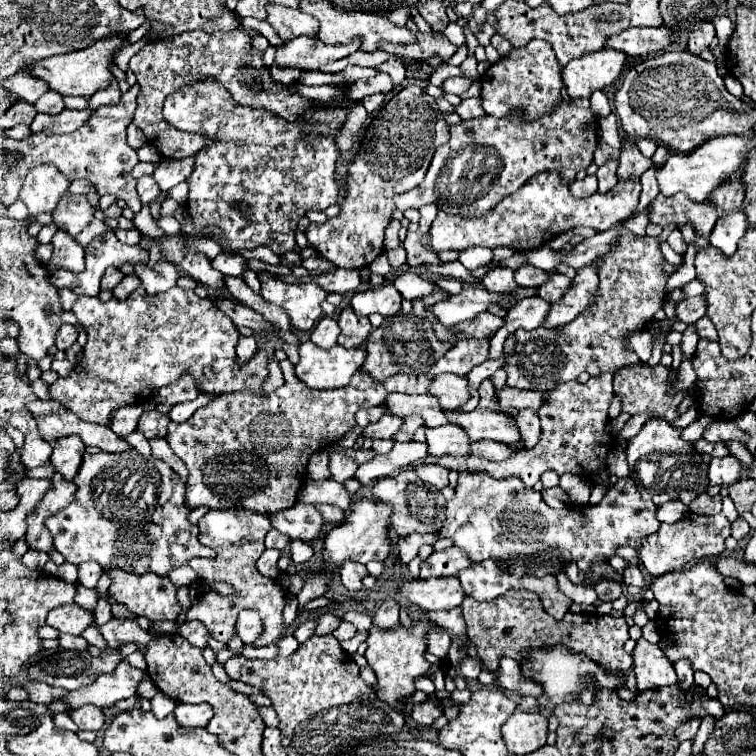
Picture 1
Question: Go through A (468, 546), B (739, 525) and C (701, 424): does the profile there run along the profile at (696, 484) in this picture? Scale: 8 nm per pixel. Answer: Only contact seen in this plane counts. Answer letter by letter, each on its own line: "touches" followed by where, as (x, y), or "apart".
A: touches (643, 497)
B: apart
C: touches (684, 438)

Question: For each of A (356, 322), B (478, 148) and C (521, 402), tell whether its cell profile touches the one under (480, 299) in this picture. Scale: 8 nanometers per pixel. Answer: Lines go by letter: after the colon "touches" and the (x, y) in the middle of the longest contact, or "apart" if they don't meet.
A: apart
B: apart
C: apart

